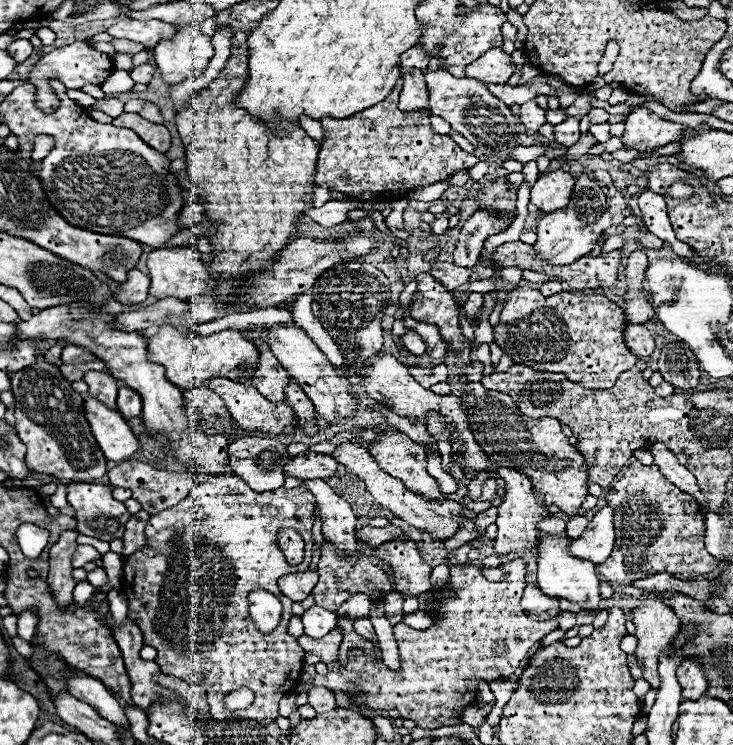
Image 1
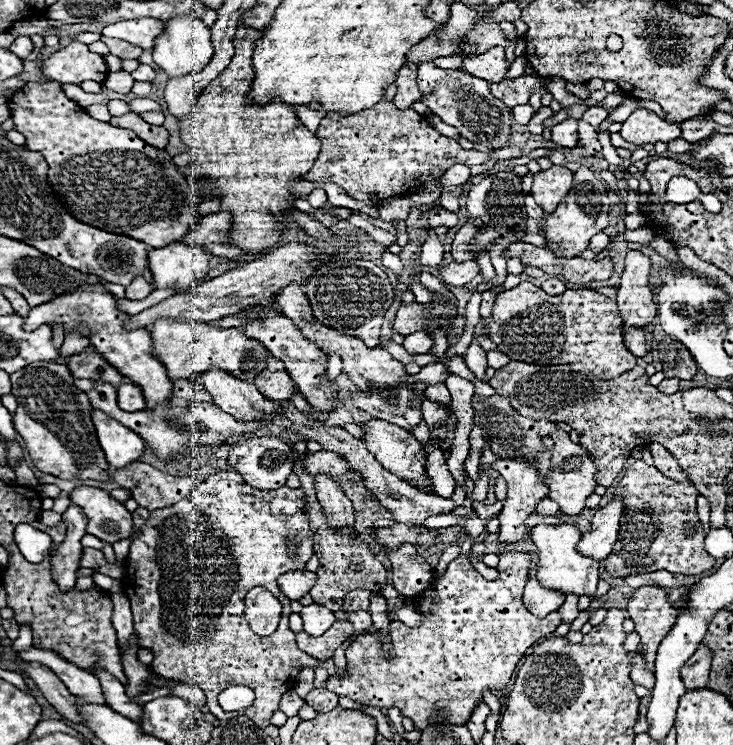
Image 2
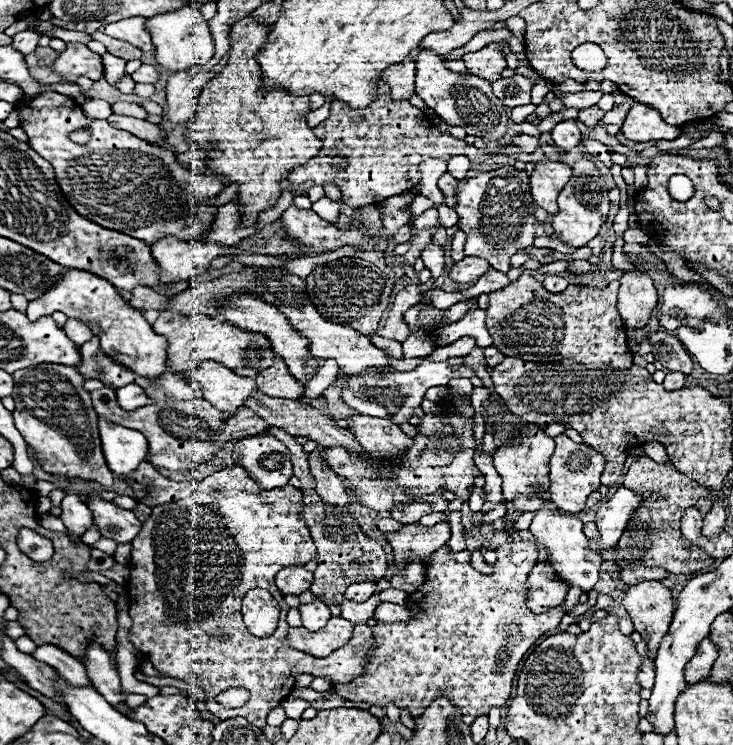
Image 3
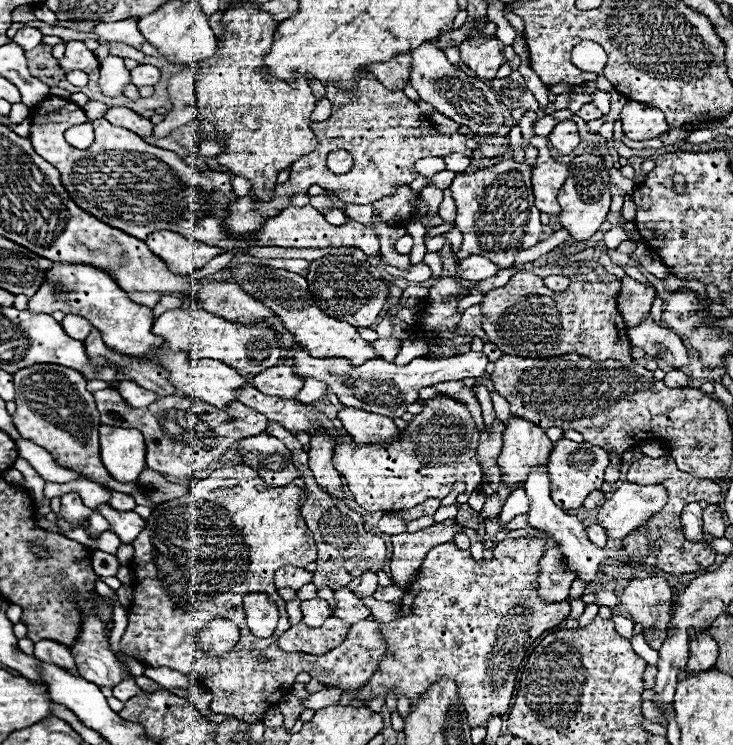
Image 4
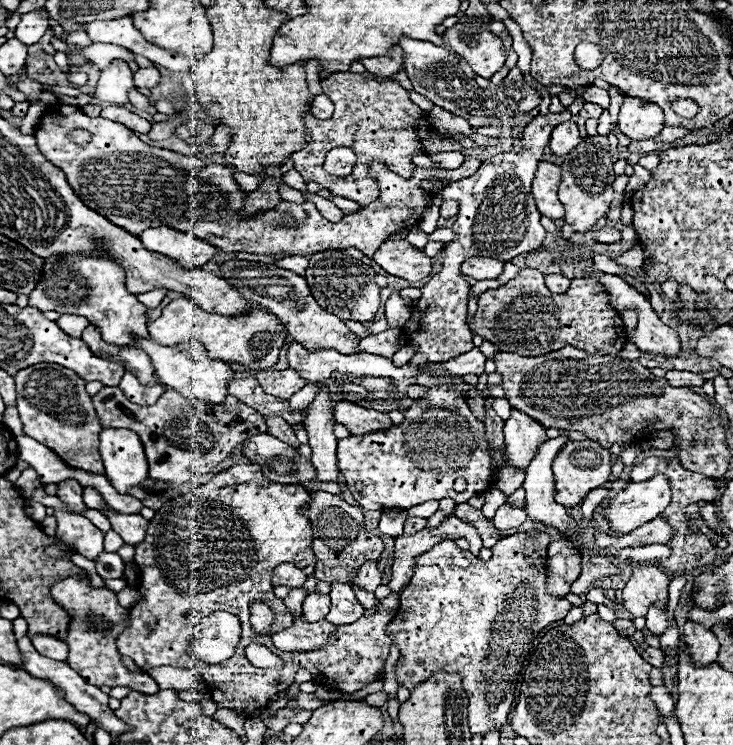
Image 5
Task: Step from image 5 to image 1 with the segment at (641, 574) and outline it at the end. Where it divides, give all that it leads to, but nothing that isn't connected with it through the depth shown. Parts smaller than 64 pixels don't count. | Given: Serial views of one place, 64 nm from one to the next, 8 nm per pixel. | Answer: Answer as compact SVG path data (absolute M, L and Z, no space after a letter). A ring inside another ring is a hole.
M654 594L642 598L642 606L636 608L632 612L632 616L634 616L634 624L636 624L636 638L638 638L638 646L636 646L636 652L634 652L636 658L638 658L638 666L642 668L644 680L648 680L650 686L658 690L658 686L660 686L660 674L658 674L660 656L674 646L674 640L676 640L678 630L680 630L680 620L664 604L664 600L660 596L654 596Z

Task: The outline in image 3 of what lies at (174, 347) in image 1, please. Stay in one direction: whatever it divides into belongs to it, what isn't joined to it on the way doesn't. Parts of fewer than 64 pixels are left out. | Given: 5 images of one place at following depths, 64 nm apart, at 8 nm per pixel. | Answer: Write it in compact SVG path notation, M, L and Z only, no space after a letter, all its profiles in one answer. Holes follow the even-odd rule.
M160 312L158 320L152 324L152 330L166 338L166 362L170 366L172 374L182 374L184 370L190 370L198 366L198 362L214 360L232 372L240 376L256 376L264 368L272 366L274 354L270 350L270 342L262 334L240 330L238 326L218 322L216 318L206 316L182 316L172 312Z

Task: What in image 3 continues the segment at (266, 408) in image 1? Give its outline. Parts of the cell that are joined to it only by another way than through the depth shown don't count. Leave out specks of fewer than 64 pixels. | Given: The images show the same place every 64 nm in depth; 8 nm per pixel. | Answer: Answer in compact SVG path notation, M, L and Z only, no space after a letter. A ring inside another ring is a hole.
M204 362L200 368L190 368L184 378L196 380L204 398L218 410L230 414L236 414L244 406L246 398L256 392L256 382L252 378L236 376L218 362Z

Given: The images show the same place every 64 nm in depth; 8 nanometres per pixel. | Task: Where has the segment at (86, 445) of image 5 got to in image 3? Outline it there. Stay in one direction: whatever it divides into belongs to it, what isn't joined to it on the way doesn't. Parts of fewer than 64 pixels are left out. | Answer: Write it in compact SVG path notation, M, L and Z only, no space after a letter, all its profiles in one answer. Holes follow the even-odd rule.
M40 364L26 370L18 370L14 376L14 424L24 436L26 444L36 452L36 458L44 472L82 478L112 486L114 478L100 448L98 420L92 408L90 392L82 388L84 378L72 366Z

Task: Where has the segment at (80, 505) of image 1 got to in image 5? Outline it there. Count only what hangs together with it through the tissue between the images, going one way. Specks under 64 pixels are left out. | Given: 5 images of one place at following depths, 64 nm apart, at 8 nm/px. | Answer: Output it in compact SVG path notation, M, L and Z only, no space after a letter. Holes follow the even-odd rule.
M108 510L104 514L108 516L112 530L124 538L124 544L136 546L138 542L142 542L142 536L146 534L146 528L148 528L146 518L142 518L140 514L122 514L114 510Z

